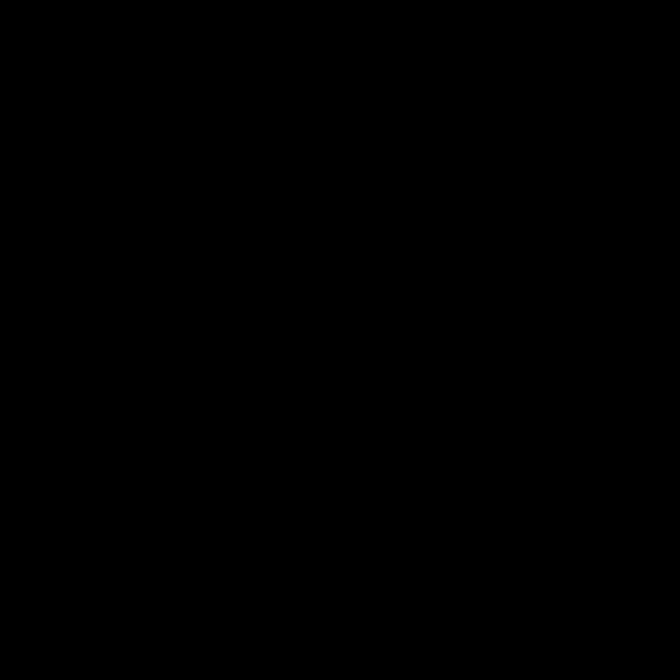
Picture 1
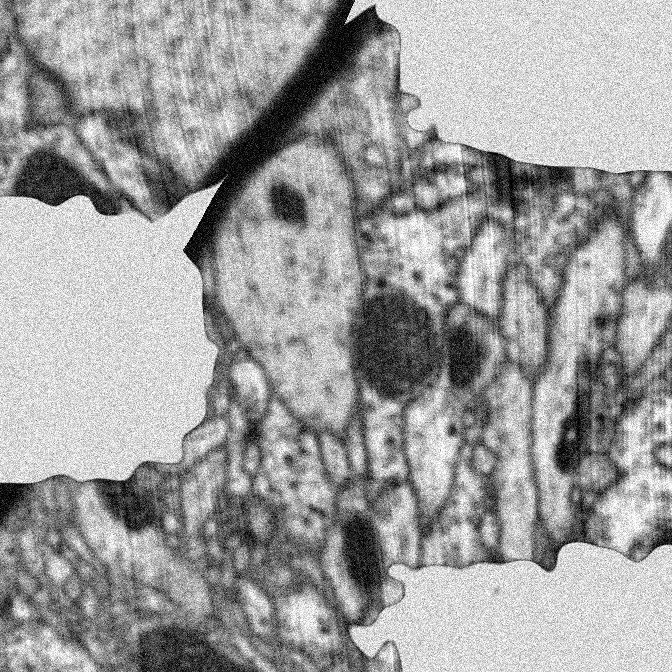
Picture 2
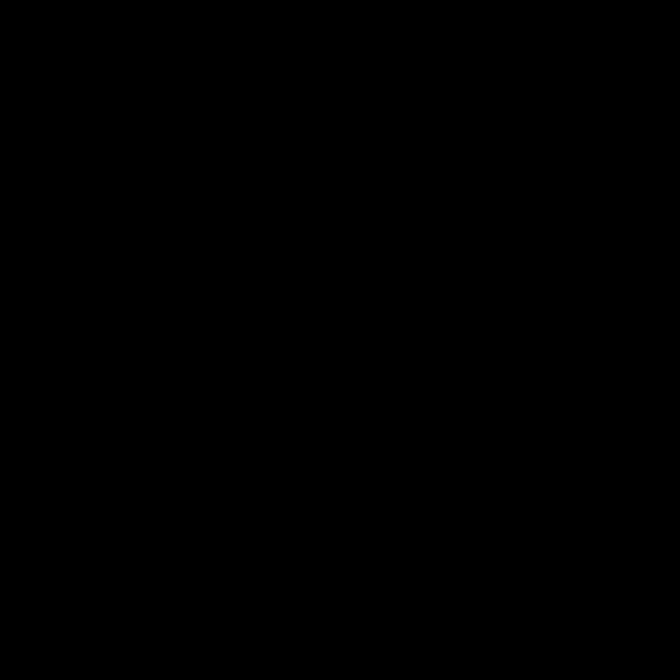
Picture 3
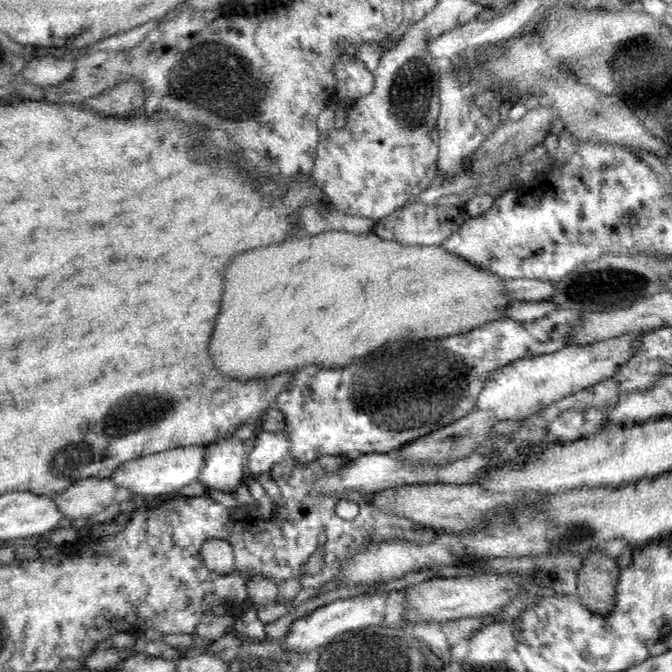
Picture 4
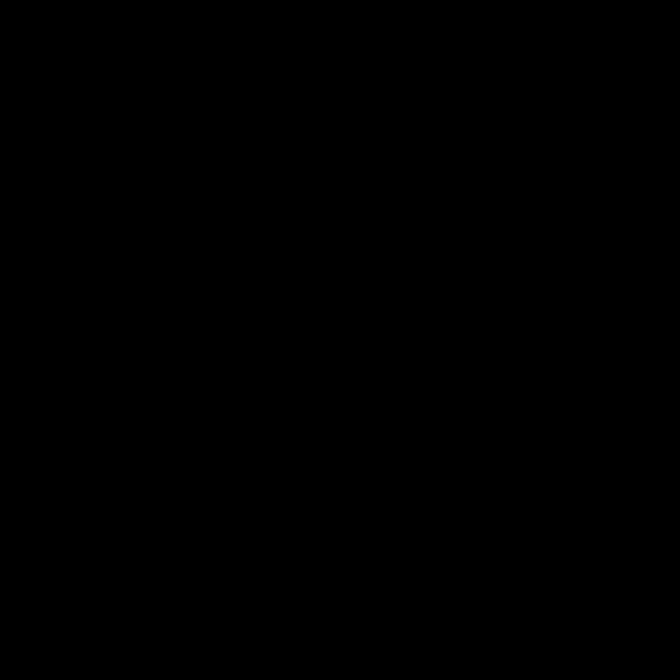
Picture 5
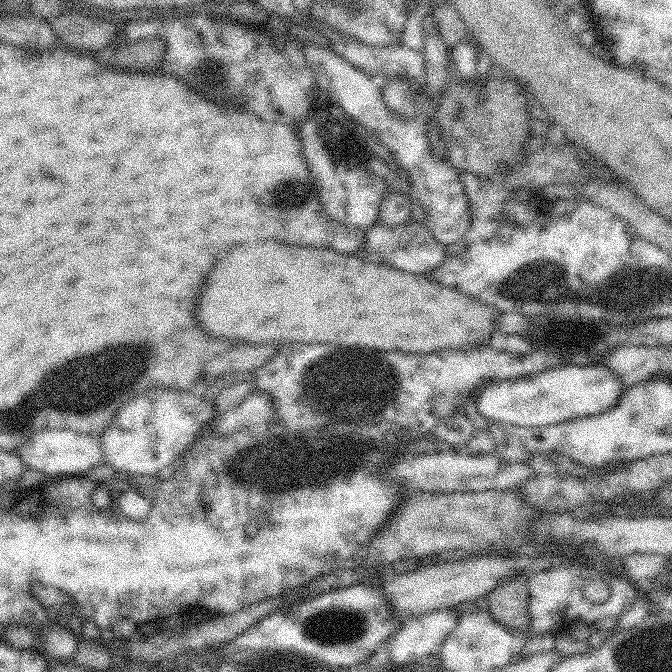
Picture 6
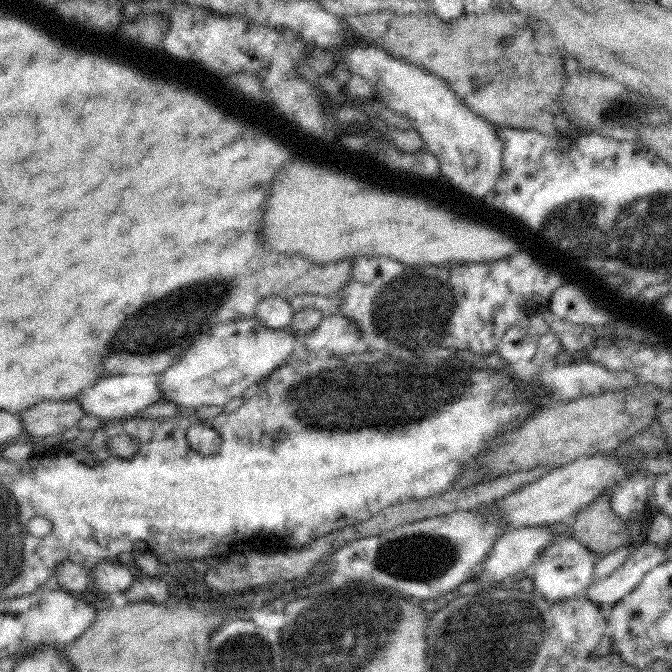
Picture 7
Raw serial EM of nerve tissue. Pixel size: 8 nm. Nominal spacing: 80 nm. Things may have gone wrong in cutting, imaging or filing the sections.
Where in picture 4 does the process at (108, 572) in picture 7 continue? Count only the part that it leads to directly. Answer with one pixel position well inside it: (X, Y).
(140, 667)

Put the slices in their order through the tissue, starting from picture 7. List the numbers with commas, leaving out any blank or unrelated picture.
7, 6, 4, 2

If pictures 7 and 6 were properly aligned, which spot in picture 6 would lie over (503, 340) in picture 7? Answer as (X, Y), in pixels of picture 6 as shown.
(438, 420)

